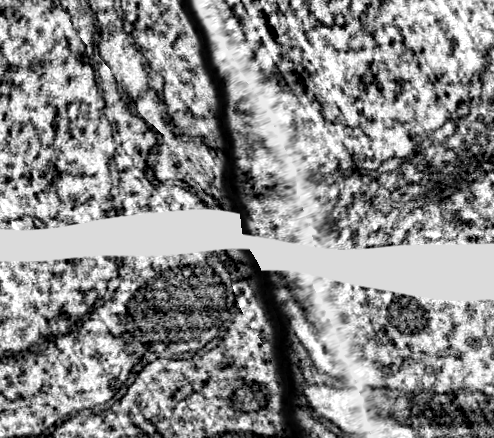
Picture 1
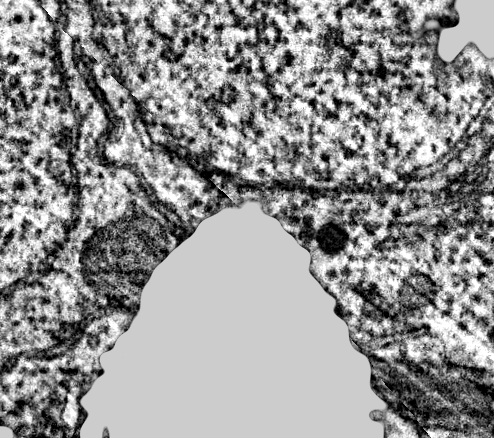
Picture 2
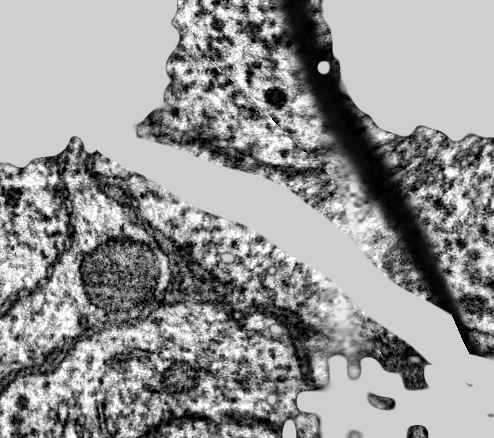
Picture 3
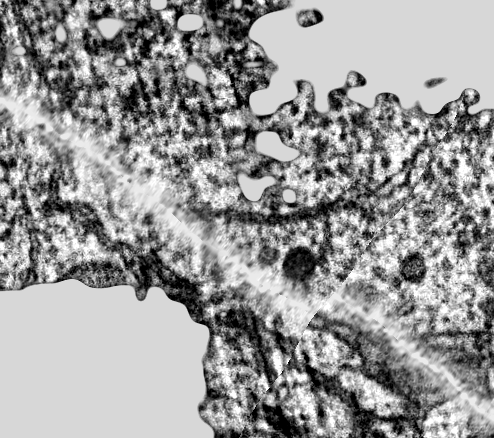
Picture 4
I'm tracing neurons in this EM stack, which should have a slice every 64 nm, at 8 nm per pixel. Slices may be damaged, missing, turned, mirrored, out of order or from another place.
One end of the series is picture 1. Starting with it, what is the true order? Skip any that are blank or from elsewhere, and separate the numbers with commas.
1, 2, 3, 4

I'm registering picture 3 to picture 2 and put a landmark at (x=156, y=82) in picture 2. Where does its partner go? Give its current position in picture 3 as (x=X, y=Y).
(x=184, y=80)

